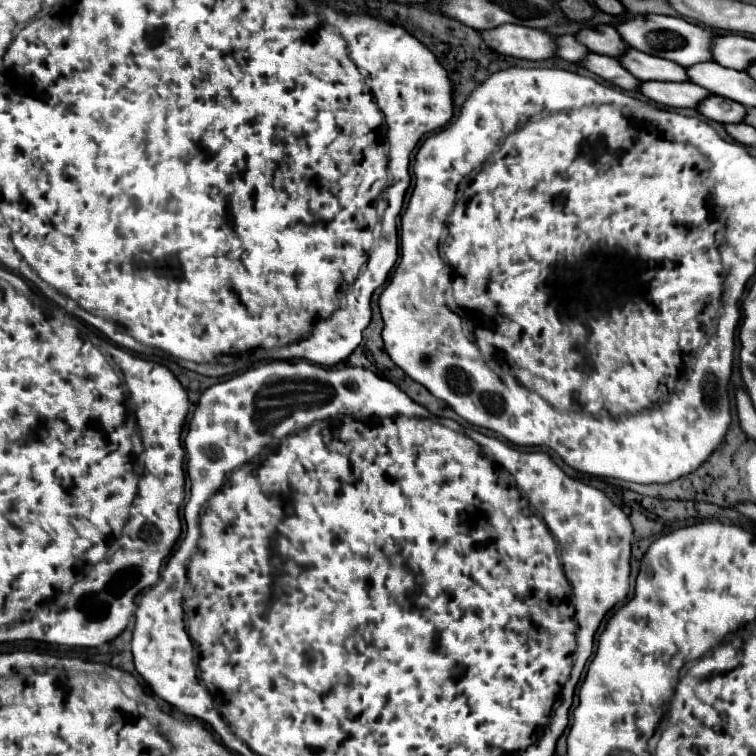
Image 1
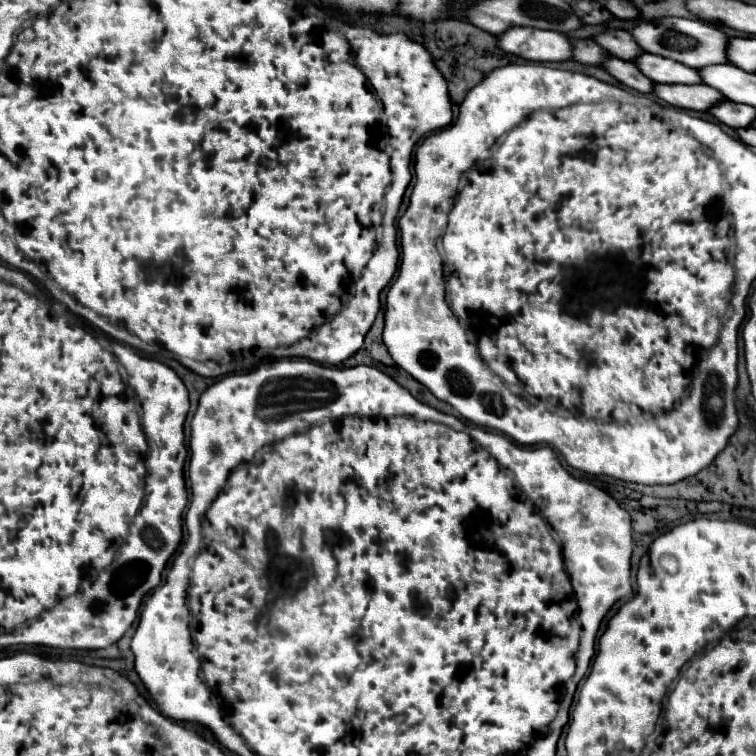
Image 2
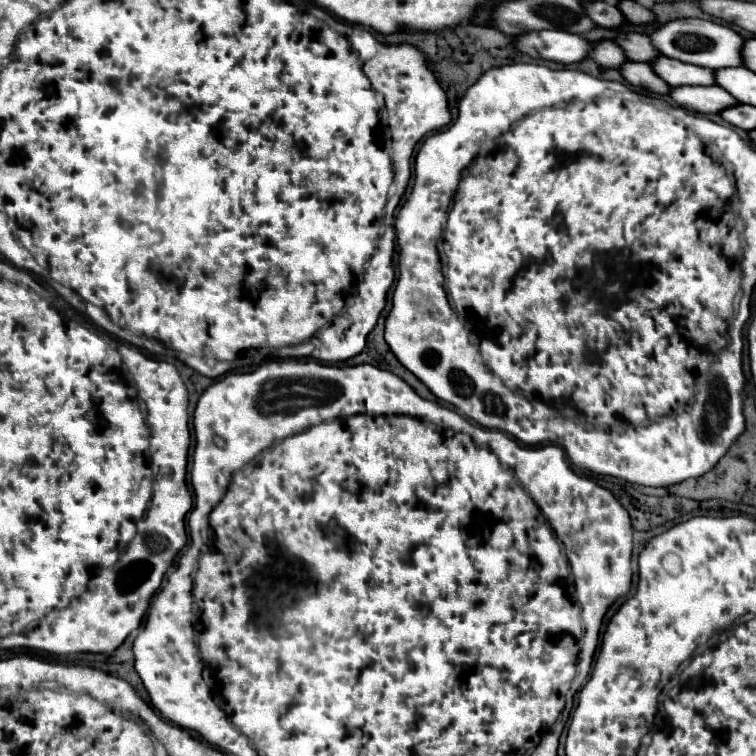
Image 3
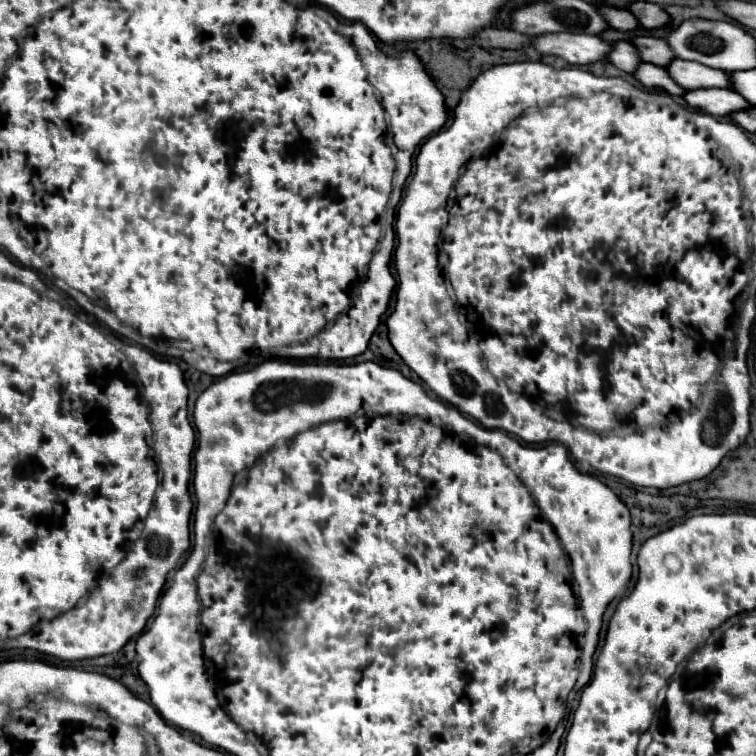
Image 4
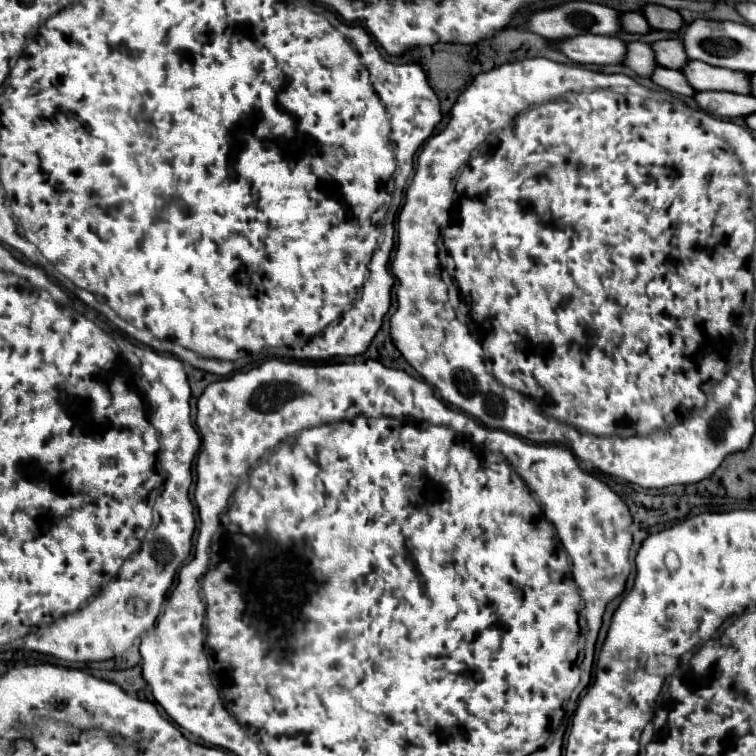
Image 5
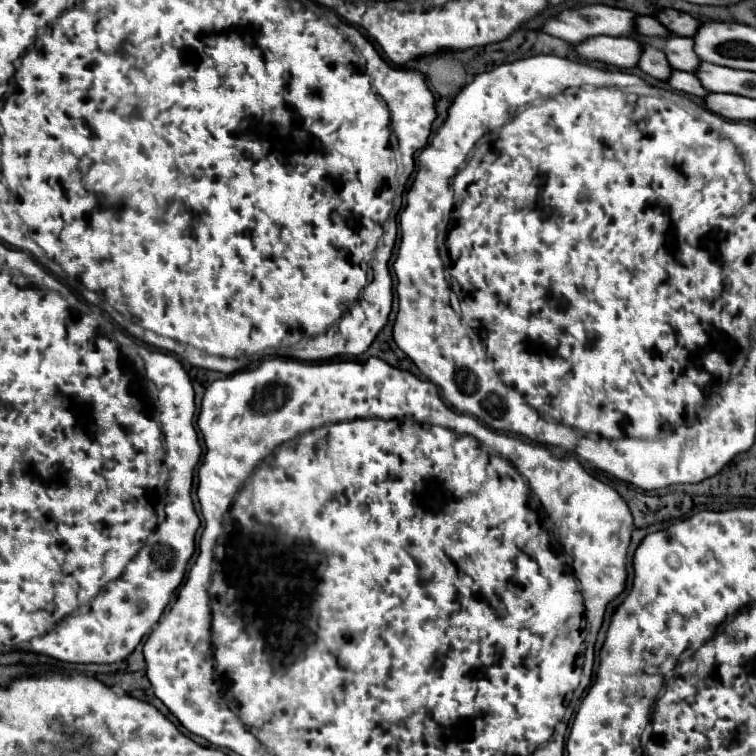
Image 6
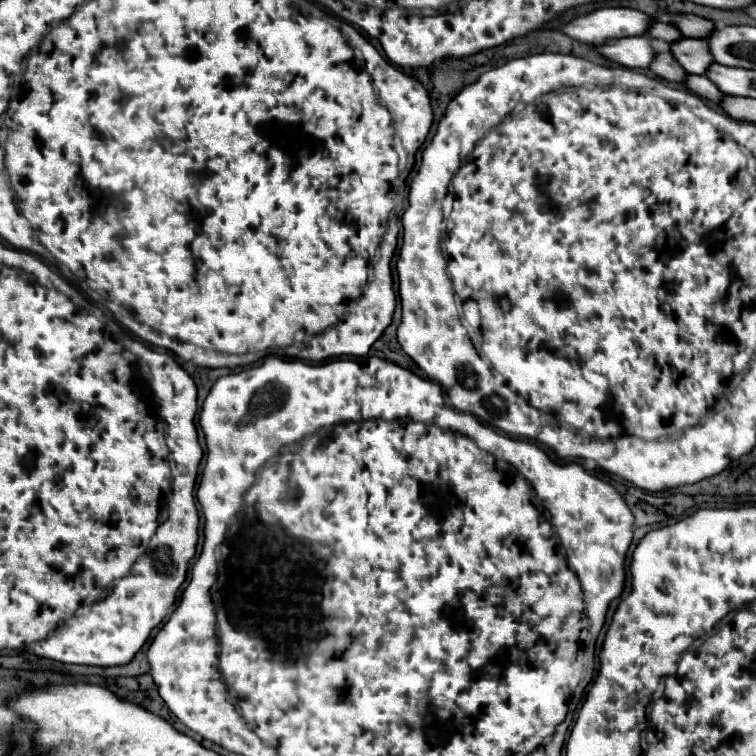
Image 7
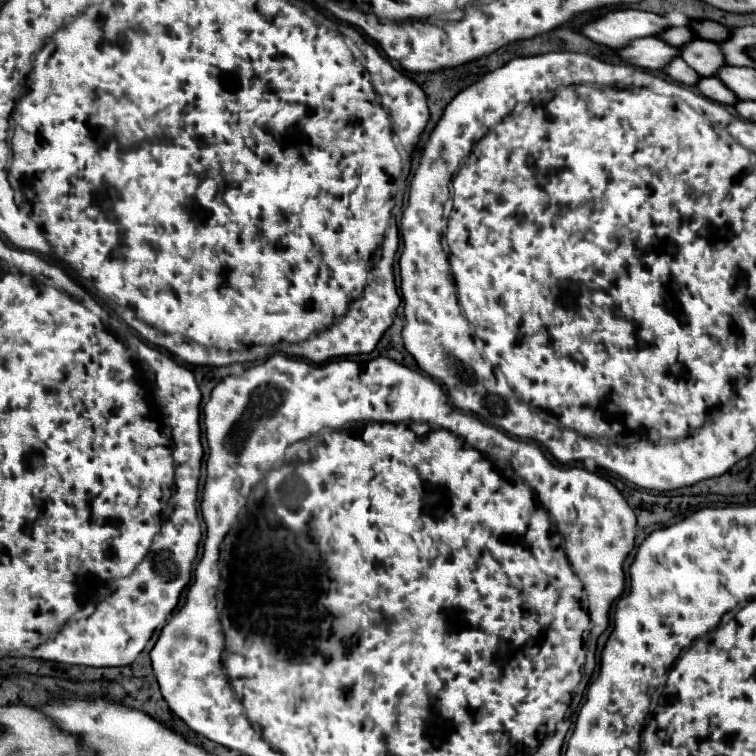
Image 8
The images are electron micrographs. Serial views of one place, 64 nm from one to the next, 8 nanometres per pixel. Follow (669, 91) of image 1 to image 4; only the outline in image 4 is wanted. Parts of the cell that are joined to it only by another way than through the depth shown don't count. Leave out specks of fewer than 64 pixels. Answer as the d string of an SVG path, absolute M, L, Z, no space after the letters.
M706 88L706 90L690 90L686 92L686 102L712 116L730 116L738 110L746 110L752 104L748 100L742 100L738 92L728 88Z

